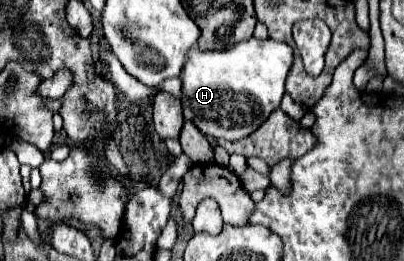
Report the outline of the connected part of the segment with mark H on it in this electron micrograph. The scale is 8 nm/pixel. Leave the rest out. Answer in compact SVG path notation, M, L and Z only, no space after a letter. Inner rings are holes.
M251 37L229 49L189 49L181 69L183 117L197 125L205 137L239 141L251 135L285 95L285 79L293 61L293 49L285 43Z

